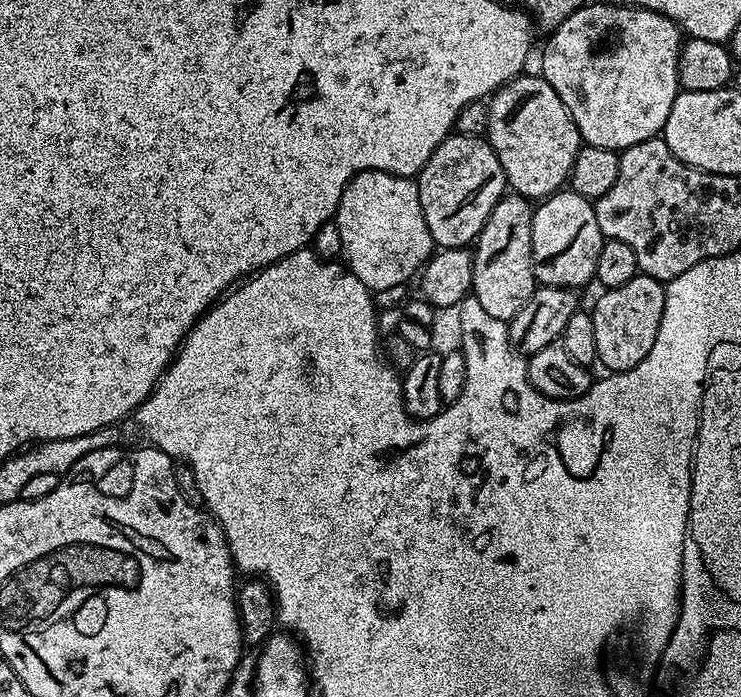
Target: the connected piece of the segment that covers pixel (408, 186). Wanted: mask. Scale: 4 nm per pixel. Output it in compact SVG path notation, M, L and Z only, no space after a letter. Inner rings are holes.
M361 172L356 173L356 184L342 190L334 221L341 239L340 256L348 263L345 264L347 271L354 273L373 293L390 290L399 284L407 285L408 279L412 275L413 279L434 255L432 240L424 240L424 236L432 235L422 214L416 180L411 176L392 176L390 180L364 180Z

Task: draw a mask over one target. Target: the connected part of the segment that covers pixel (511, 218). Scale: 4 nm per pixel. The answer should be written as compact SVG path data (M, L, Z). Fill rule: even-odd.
M515 194L501 196L474 242L476 246L480 245L480 249L472 252L474 278L471 295L479 296L482 310L494 318L505 322L512 320L514 314L530 302L532 291L538 286L530 263L529 201Z

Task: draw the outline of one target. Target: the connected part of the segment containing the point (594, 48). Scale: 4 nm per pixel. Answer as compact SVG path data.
M588 2L551 29L549 36L552 37L544 44L538 72L554 86L554 94L562 98L584 144L623 150L638 146L638 142L655 140L663 133L666 118L670 118L670 106L674 106L676 93L681 91L678 62L682 29L679 24L654 10L618 6L614 2Z

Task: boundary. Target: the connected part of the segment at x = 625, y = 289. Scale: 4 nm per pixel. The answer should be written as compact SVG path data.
M638 274L630 278L626 286L601 291L596 305L591 305L596 359L608 367L605 369L609 373L630 370L650 354L650 346L654 346L654 338L658 338L656 327L662 322L664 289L665 285L653 276Z

